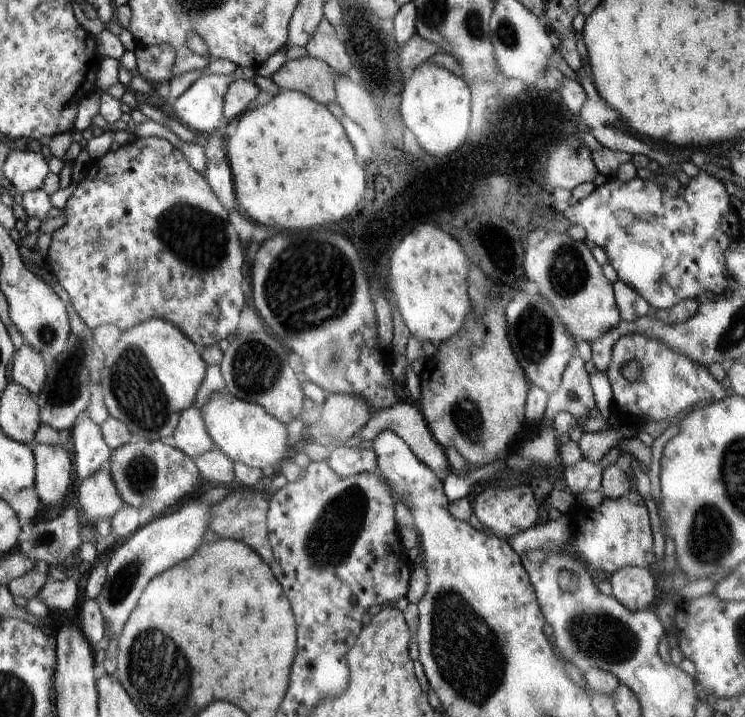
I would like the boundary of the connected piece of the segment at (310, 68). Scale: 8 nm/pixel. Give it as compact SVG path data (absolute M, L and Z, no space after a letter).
M308 55L302 59L288 60L270 79L281 90L304 93L327 106L337 99L335 77L328 64Z

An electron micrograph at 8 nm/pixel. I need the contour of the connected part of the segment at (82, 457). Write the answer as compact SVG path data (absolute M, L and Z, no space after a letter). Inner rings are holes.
M81 415L71 429L69 450L74 454L73 463L80 480L106 467L112 451L104 442L100 427L90 416Z

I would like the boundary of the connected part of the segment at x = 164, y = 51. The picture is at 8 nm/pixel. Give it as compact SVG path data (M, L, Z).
M168 45L139 46L135 51L137 58L136 74L154 85L168 85L172 80L172 67L175 50Z

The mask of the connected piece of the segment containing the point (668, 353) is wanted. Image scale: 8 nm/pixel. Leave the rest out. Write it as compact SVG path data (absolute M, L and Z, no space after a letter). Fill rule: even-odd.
M626 335L618 339L613 348L609 367L605 373L610 381L614 395L615 406L613 414L618 414L624 424L629 422L641 426L649 421L668 420L668 418L674 418L677 414L680 414L689 406L695 405L700 400L714 402L726 397L726 392L721 383L713 379L708 372L708 368L700 367L692 363L687 356L684 357L671 349L667 349L660 341L655 341L642 335ZM630 360L636 360L640 365L642 380L630 382L622 375L622 368Z

